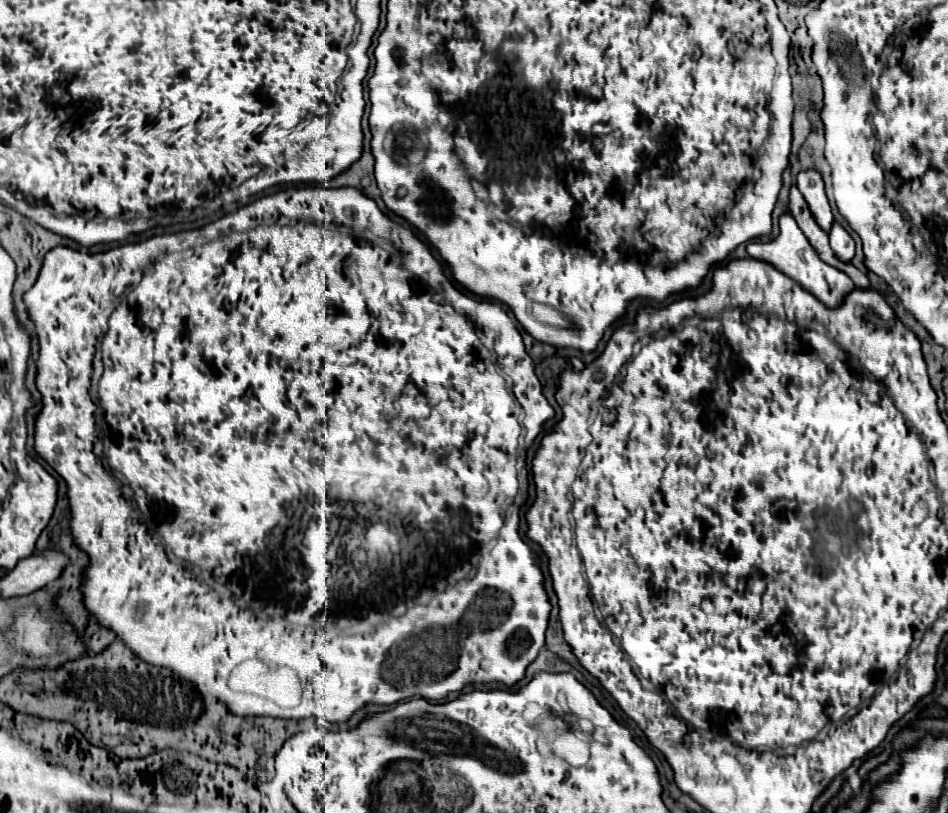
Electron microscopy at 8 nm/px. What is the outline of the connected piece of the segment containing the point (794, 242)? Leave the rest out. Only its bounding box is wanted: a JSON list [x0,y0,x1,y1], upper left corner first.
[748,214,854,308]

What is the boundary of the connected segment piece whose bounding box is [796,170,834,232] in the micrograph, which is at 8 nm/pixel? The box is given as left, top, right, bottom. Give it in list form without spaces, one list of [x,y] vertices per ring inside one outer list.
[[[804,170],[804,172],[800,172],[800,174],[796,176],[796,186],[798,186],[798,190],[802,192],[804,200],[808,202],[810,212],[812,212],[816,224],[818,224],[824,232],[830,232],[834,218],[832,218],[832,210],[830,210],[826,192],[824,192],[822,176],[820,176],[816,170]]]

